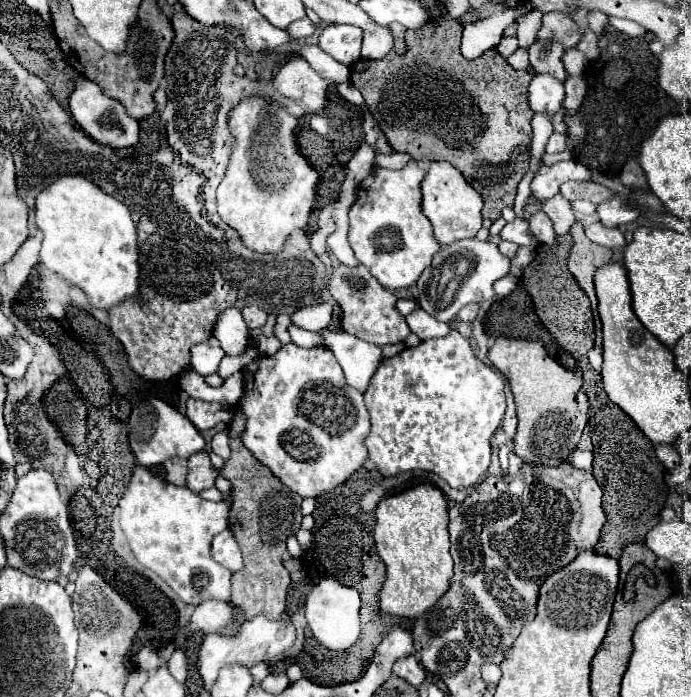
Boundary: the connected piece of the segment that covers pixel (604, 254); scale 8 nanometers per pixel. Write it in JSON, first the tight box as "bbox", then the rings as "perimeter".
{"bbox":[568,221,612,323],"perimeter":[[[578,221],[572,227],[572,251],[568,257],[568,269],[574,275],[574,279],[578,281],[578,285],[584,289],[584,293],[588,295],[590,303],[592,303],[592,311],[594,311],[594,323],[600,323],[598,319],[598,305],[596,305],[596,293],[594,293],[594,283],[592,283],[592,275],[594,271],[602,265],[602,263],[610,263],[612,259],[612,251],[608,247],[596,245],[592,243],[582,229],[582,223]]]}

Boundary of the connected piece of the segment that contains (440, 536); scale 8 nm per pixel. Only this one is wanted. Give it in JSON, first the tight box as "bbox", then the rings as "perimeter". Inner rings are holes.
{"bbox":[374,485,452,619],"perimeter":[[[418,485],[398,495],[384,497],[376,507],[374,541],[386,565],[386,581],[380,589],[380,609],[402,619],[416,619],[426,613],[450,589],[452,555],[448,541],[448,503],[434,485]]]}

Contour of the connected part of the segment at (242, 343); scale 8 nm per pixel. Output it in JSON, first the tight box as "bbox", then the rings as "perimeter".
{"bbox":[212,307,250,355],"perimeter":[[[236,307],[222,311],[212,331],[226,355],[240,355],[247,347],[247,334],[250,334],[249,328]]]}

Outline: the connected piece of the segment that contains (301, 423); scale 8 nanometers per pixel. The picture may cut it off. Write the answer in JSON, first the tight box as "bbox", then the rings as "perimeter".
{"bbox":[236,343,370,497],"perimeter":[[[288,343],[272,357],[250,361],[242,375],[244,393],[236,411],[246,417],[246,429],[240,441],[290,491],[318,497],[364,465],[368,451],[362,439],[370,431],[364,399],[360,391],[346,387],[342,367],[328,347],[304,349]]]}

